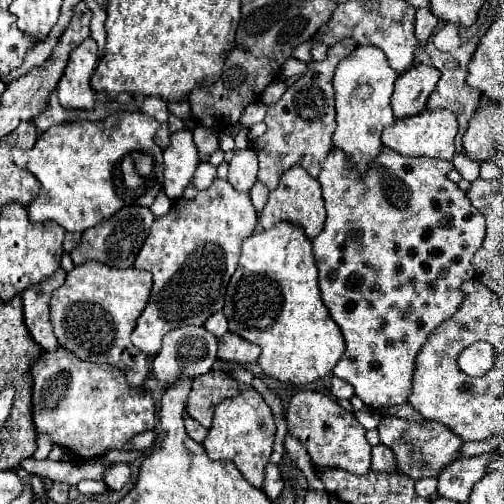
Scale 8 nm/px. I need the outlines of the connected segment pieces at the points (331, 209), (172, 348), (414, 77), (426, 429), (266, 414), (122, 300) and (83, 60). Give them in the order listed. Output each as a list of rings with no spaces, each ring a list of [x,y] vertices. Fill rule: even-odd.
[[[382,147],[380,157],[376,157],[376,161],[370,165],[368,173],[356,173],[356,169],[352,169],[348,165],[344,153],[340,153],[338,149],[332,149],[322,165],[322,173],[320,173],[318,181],[322,185],[326,221],[324,221],[322,233],[312,241],[312,247],[314,247],[314,261],[318,267],[322,301],[326,305],[330,317],[342,329],[342,335],[346,341],[346,351],[334,367],[334,375],[338,379],[344,379],[346,383],[350,383],[354,387],[356,395],[372,409],[408,403],[408,395],[412,393],[412,375],[414,375],[416,355],[424,347],[428,335],[432,335],[436,331],[436,327],[440,327],[444,321],[448,321],[458,311],[458,307],[464,299],[462,283],[470,281],[474,277],[472,257],[480,249],[482,239],[484,239],[484,217],[480,217],[480,213],[476,213],[476,209],[472,209],[472,203],[468,201],[466,193],[446,177],[448,171],[452,171],[452,169],[454,169],[454,165],[448,161],[440,161],[440,159],[432,159],[432,157],[420,157],[420,159],[418,157],[400,157],[400,153],[392,153],[392,149],[384,149],[384,147]]]
[[[186,325],[180,329],[170,331],[164,337],[162,349],[160,353],[154,357],[152,367],[154,367],[154,377],[164,385],[172,385],[172,381],[176,381],[180,375],[188,375],[188,377],[196,377],[202,373],[208,373],[216,361],[216,337],[212,337],[204,327],[194,327],[194,325]]]
[[[414,65],[396,79],[390,105],[396,119],[418,115],[426,109],[426,101],[438,83],[440,71],[428,65]]]
[[[384,417],[380,427],[378,427],[380,439],[386,447],[390,447],[396,455],[398,469],[400,473],[412,477],[412,479],[422,479],[422,477],[438,477],[440,469],[448,463],[452,463],[458,457],[458,451],[462,447],[462,439],[456,437],[446,425],[438,421],[408,421],[408,419],[398,419],[398,417]]]
[[[244,389],[240,391],[238,397],[226,399],[216,407],[212,427],[202,441],[206,453],[210,459],[228,459],[234,461],[240,473],[254,485],[262,487],[264,475],[266,475],[266,465],[270,463],[272,447],[274,447],[274,435],[276,435],[276,425],[274,425],[274,415],[272,409],[266,405],[262,395],[256,389]]]
[[[88,261],[66,275],[64,285],[52,295],[50,315],[56,339],[76,357],[94,363],[118,365],[132,387],[140,387],[150,371],[150,357],[130,341],[136,319],[144,311],[152,289],[152,275],[140,269],[112,269],[104,263]]]
[[[90,37],[72,51],[64,77],[60,79],[60,85],[56,89],[58,101],[64,109],[68,111],[94,109],[96,93],[90,87],[90,77],[96,69],[96,63],[98,63],[98,49],[94,39]]]

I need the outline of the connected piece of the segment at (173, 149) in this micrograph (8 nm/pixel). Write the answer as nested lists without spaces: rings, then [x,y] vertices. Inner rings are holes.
[[[188,129],[176,131],[170,137],[170,147],[164,149],[164,193],[178,201],[190,185],[198,167],[198,151]]]

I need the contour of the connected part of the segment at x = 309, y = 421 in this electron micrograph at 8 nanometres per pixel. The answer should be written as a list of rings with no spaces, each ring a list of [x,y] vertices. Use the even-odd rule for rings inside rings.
[[[300,391],[290,399],[290,407],[286,413],[288,435],[296,437],[316,467],[344,469],[354,475],[364,475],[370,471],[370,443],[366,441],[366,429],[356,421],[352,413],[342,409],[328,395],[318,391]]]

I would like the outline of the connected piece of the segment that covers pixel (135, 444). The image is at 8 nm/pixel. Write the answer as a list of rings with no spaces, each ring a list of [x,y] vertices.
[[[147,431],[138,434],[132,439],[132,451],[144,450],[151,448],[155,440],[155,434],[153,431]]]

